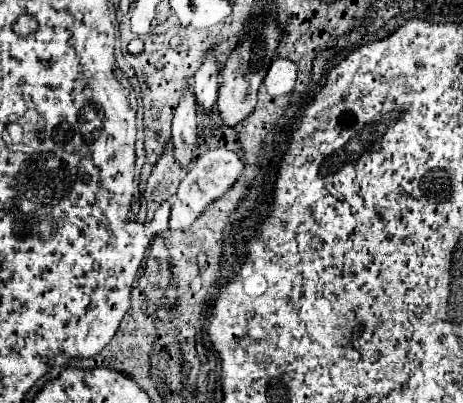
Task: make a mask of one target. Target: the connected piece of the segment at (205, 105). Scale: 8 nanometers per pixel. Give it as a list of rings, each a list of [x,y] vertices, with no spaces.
[[[207,52],[203,66],[197,70],[193,78],[193,94],[195,94],[197,110],[201,114],[213,112],[213,106],[217,102],[217,90],[219,90],[219,70],[213,52]]]

